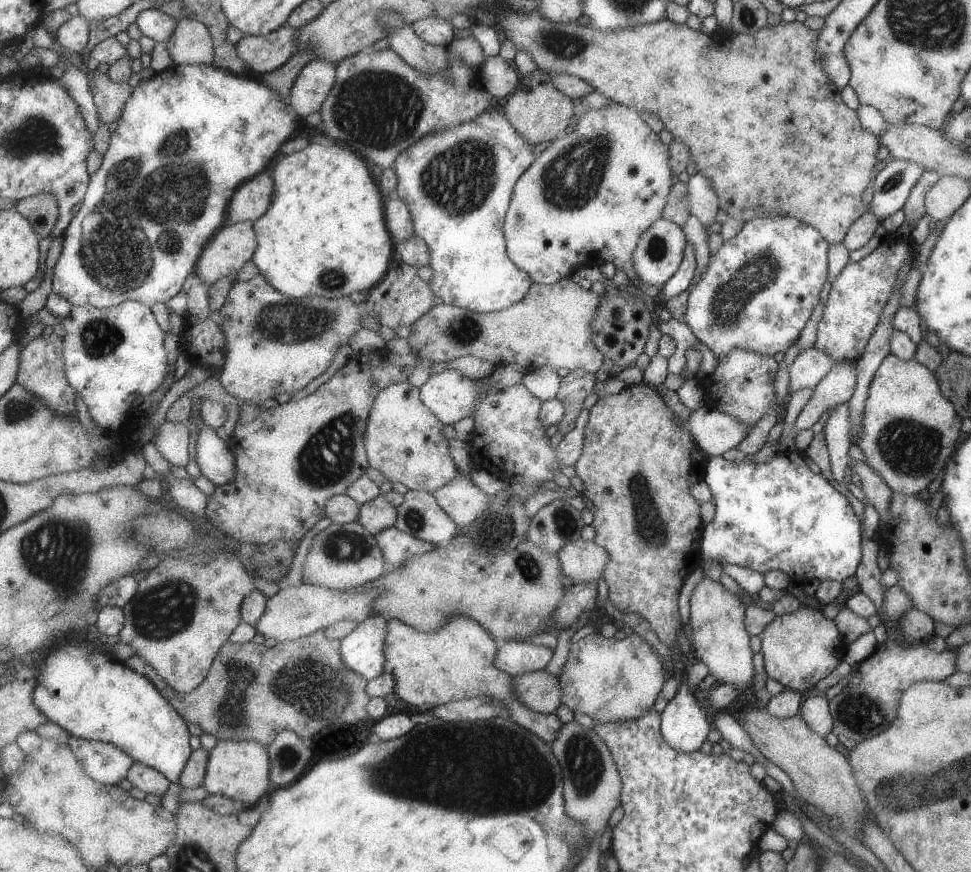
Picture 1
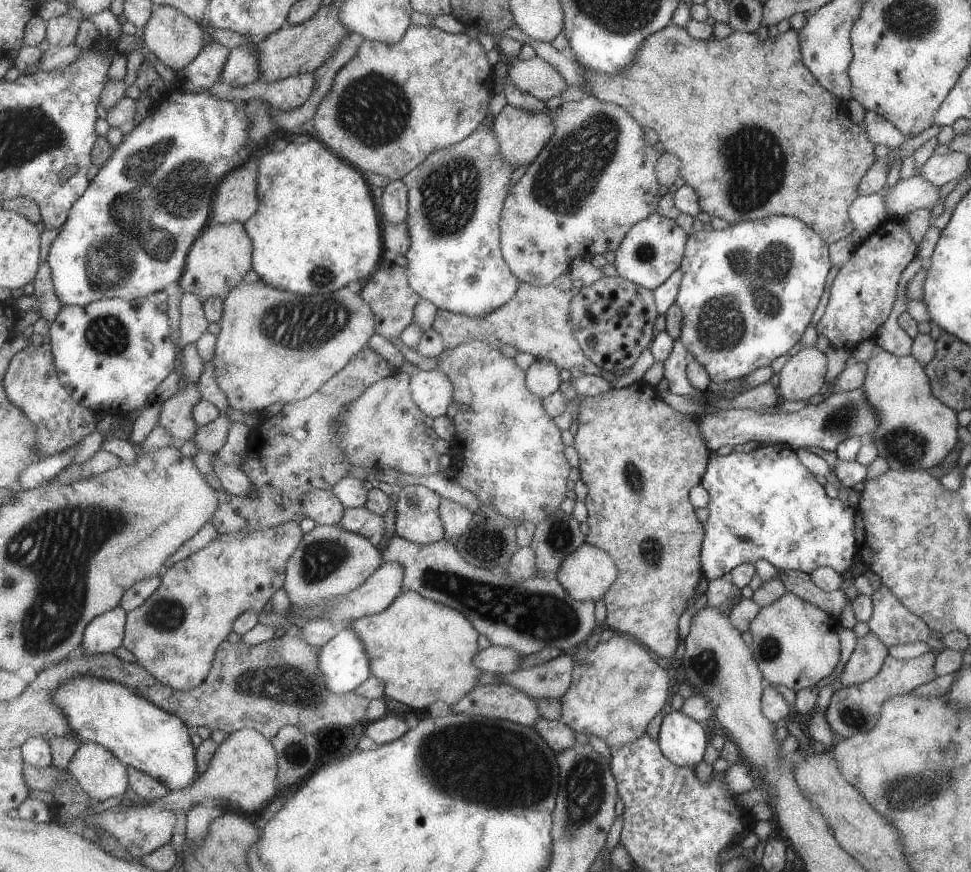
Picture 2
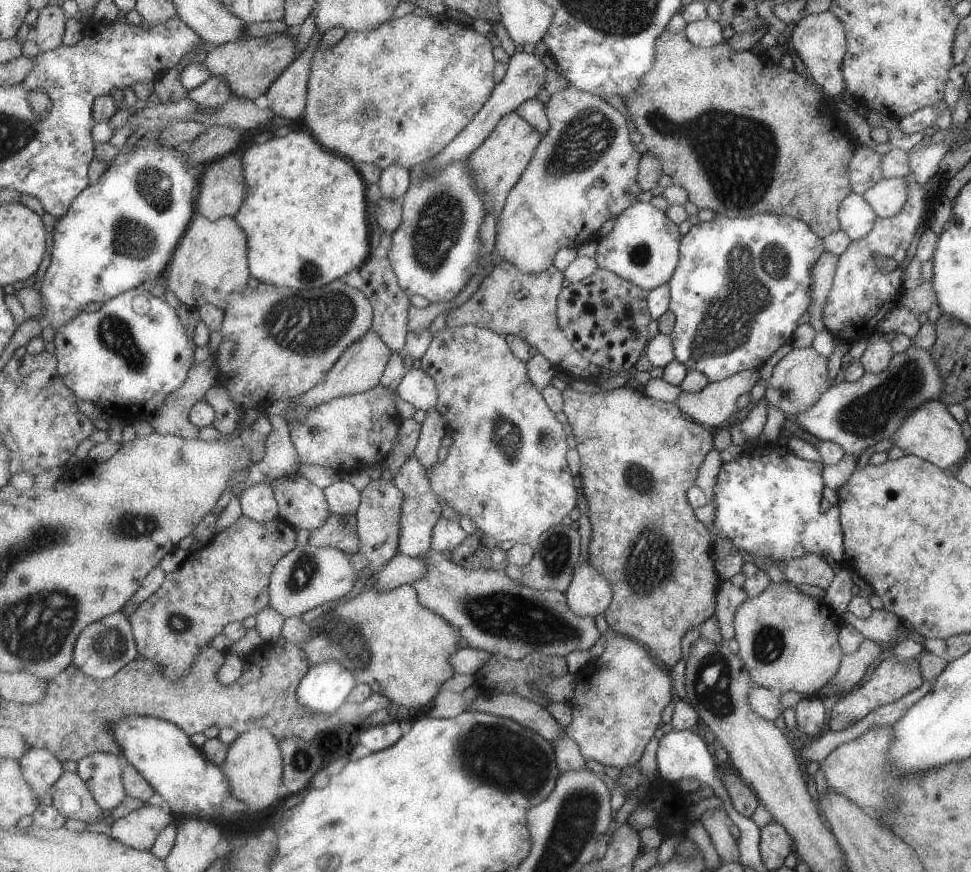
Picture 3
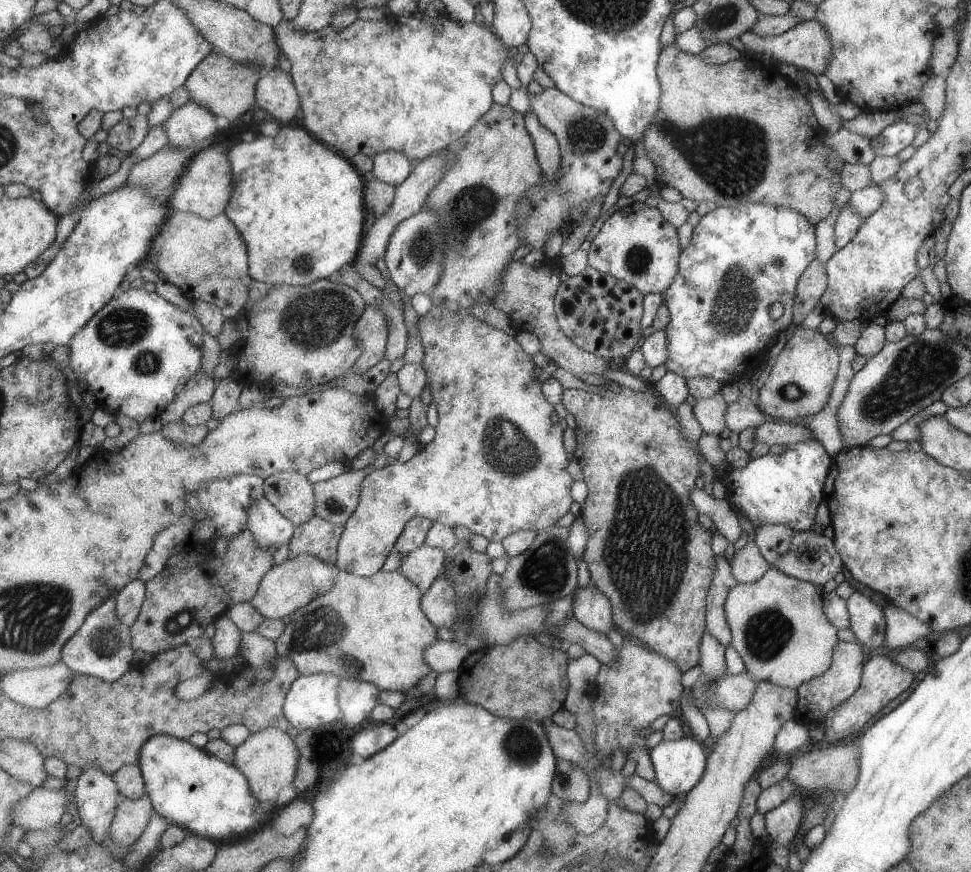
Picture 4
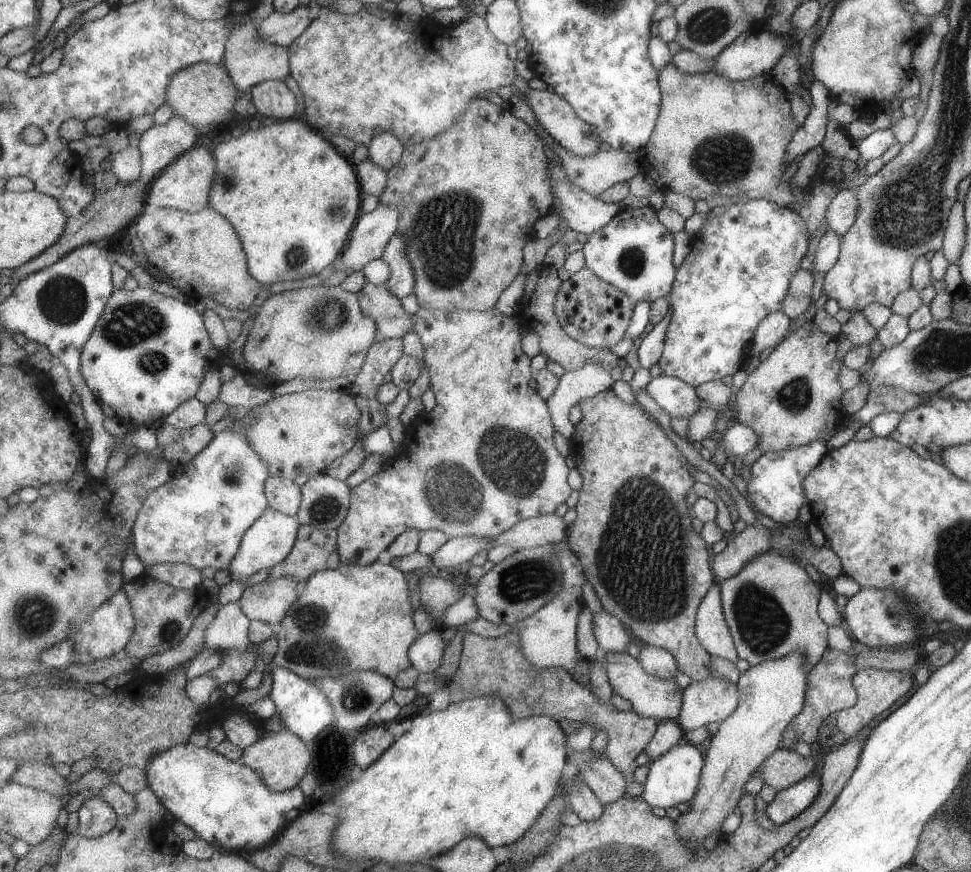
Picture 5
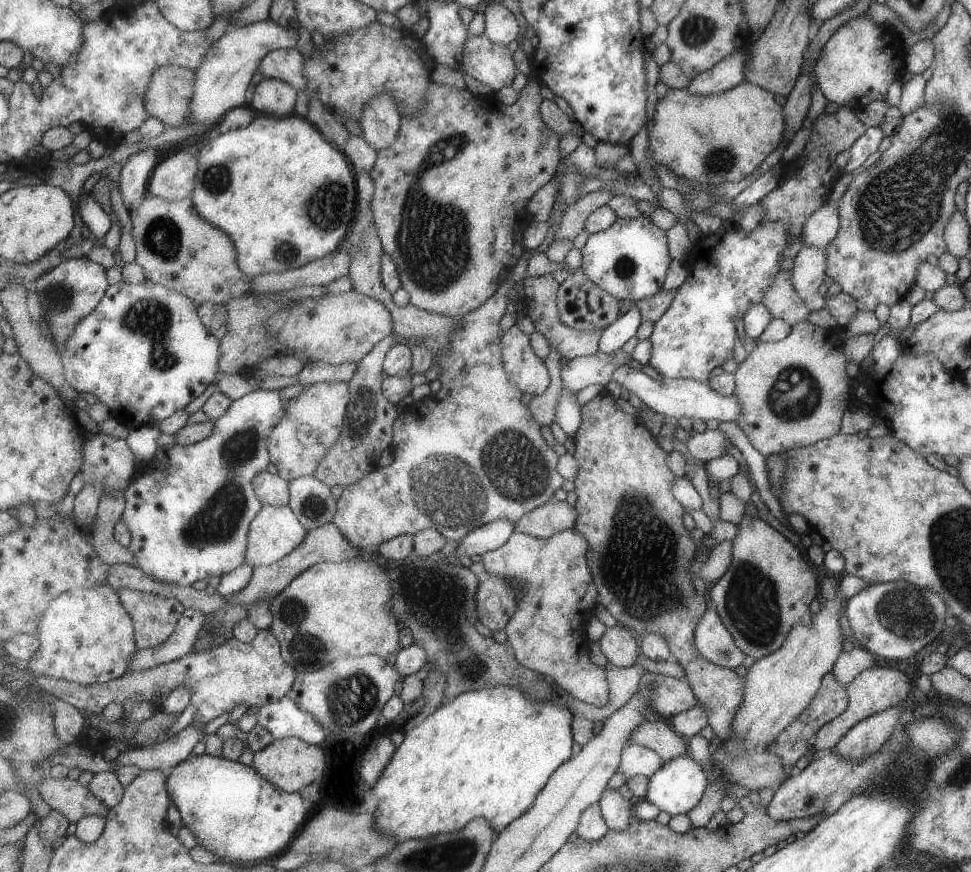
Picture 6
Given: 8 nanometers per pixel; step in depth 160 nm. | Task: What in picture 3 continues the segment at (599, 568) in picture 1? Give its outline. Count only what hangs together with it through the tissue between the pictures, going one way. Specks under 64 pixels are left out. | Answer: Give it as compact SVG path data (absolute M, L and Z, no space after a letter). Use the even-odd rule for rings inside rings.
M579 561L575 565L568 587L563 593L573 613L592 618L603 614L612 597L608 580L587 561Z

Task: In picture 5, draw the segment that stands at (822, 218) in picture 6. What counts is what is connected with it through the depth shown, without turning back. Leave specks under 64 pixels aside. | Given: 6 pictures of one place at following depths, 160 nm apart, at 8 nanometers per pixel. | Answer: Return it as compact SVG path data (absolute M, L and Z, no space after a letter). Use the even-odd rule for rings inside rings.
M854 190L837 191L824 214L824 221L827 223L826 230L832 230L838 235L847 232L855 222L857 209L858 198Z

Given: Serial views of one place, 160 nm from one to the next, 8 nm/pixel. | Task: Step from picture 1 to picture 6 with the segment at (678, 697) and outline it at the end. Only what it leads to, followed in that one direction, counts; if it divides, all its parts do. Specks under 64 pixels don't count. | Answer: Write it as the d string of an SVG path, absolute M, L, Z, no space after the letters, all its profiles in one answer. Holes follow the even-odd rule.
M677 756L670 759L667 764L663 764L654 774L649 776L647 790L645 790L645 800L653 806L657 806L659 811L668 813L673 817L678 814L687 814L700 803L701 794L705 790L705 774L697 762L693 762L689 756Z

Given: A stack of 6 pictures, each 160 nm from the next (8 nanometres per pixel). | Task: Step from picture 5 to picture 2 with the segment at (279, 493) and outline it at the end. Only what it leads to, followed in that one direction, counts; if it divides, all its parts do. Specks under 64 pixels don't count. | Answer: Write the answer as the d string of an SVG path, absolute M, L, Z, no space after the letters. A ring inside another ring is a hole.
M315 489L304 496L306 518L311 518L319 525L339 525L345 509L344 504L333 491Z

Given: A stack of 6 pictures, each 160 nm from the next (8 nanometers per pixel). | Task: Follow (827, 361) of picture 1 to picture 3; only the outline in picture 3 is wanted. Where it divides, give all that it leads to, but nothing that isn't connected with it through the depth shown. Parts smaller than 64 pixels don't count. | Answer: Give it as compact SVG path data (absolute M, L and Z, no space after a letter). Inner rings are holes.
M813 346L805 348L792 348L790 352L782 356L772 369L771 377L765 382L766 402L776 406L783 412L785 418L801 414L807 411L825 390L829 388L829 376L827 376L827 360L816 351Z

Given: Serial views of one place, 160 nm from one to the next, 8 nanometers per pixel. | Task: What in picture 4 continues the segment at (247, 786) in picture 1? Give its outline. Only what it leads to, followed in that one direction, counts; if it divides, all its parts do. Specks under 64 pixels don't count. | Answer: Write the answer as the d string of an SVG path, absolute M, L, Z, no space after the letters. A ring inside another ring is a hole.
M267 727L253 733L236 748L234 764L245 773L252 786L253 796L256 796L257 800L274 803L279 792L296 779L299 764L297 758L299 758L299 750L294 738L277 727Z

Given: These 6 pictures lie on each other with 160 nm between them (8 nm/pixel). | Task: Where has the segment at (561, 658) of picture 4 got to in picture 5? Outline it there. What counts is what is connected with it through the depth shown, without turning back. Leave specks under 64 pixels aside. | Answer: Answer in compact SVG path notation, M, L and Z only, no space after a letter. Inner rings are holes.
M514 628L499 637L487 637L467 633L464 638L464 653L462 656L461 668L456 672L454 681L447 684L450 691L450 700L453 703L458 703L483 695L493 695L497 698L503 698L507 702L509 712L517 719L524 719L533 715L545 715L553 720L560 721L565 719L582 723L587 721L596 729L603 730L607 733L607 746L602 752L616 769L621 770L626 784L634 781L632 774L635 764L635 757L641 750L645 748L646 743L652 738L656 732L656 726L659 721L655 717L640 717L635 714L635 711L618 711L609 703L602 703L591 692L588 686L579 684L572 679L572 676L561 667L545 667L539 668L533 663L530 663L525 653L522 650L522 638L517 628Z

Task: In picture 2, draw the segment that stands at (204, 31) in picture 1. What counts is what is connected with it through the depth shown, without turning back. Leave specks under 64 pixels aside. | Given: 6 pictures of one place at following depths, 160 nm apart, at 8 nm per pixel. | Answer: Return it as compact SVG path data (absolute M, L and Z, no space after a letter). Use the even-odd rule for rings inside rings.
M154 5L154 13L143 32L145 49L149 50L166 67L168 73L176 73L188 67L201 54L206 46L204 30L196 20L187 16L181 9L171 5Z

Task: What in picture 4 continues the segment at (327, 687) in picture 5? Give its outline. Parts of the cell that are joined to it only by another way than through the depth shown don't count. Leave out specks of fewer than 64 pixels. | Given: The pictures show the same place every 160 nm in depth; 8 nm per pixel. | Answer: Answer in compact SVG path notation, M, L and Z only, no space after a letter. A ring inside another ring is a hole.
M343 679L340 684L341 717L347 724L361 724L379 704L383 691L373 683Z

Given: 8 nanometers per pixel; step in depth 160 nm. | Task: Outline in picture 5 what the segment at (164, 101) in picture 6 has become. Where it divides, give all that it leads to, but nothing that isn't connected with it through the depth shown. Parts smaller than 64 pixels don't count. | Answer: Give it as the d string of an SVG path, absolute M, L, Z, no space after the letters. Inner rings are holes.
M199 62L185 67L172 78L169 85L166 102L175 109L175 116L180 116L189 124L205 131L209 126L225 124L235 113L237 104L237 86L227 68L212 62Z

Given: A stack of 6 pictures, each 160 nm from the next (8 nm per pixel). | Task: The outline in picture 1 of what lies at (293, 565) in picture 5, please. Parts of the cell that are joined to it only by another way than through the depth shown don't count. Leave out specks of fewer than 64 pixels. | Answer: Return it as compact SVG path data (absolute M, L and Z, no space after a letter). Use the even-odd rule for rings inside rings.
M382 491L377 498L361 505L360 519L357 522L377 536L382 530L395 525L397 519L398 507L390 503Z

